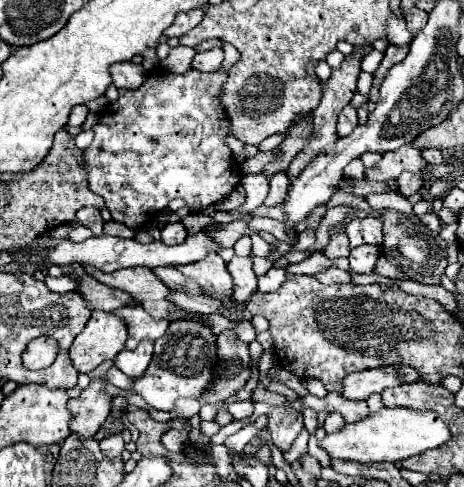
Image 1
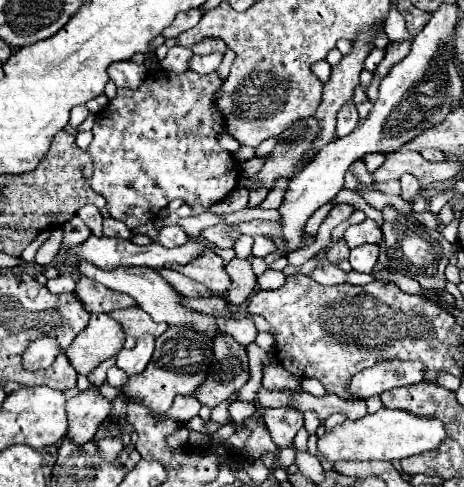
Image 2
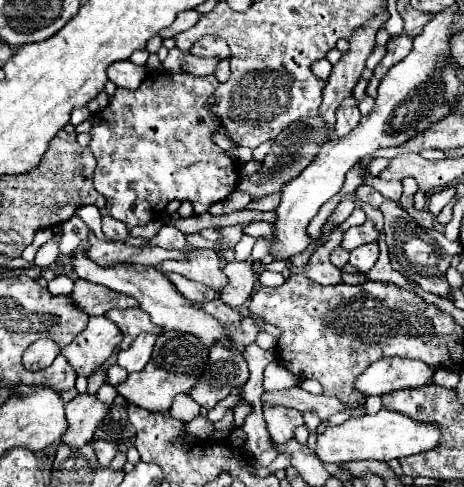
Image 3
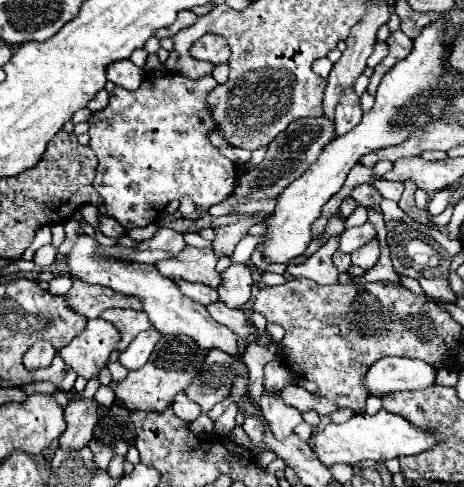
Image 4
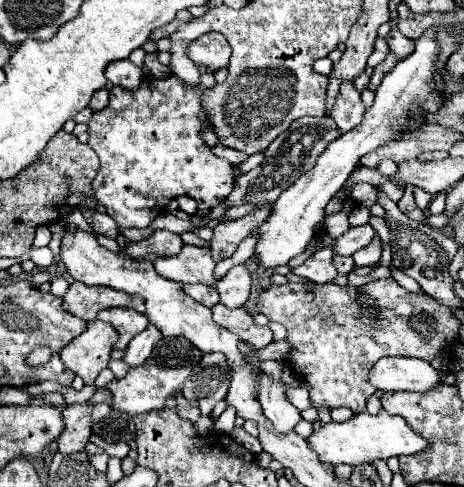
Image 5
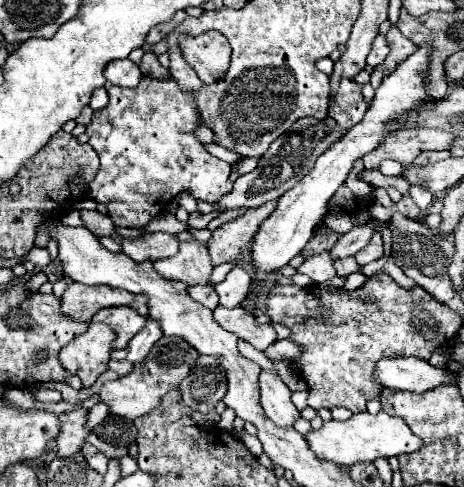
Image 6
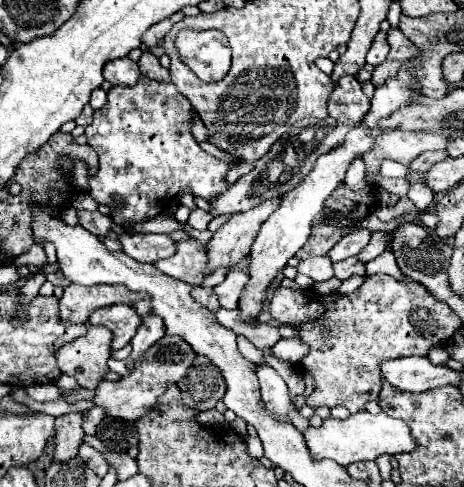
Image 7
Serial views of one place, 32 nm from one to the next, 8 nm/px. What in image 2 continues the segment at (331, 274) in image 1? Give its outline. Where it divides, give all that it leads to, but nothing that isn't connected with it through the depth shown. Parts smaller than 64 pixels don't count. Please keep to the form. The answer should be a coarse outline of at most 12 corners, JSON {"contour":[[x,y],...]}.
{"contour":[[328,260],[312,270],[320,284],[342,284],[346,274]]}

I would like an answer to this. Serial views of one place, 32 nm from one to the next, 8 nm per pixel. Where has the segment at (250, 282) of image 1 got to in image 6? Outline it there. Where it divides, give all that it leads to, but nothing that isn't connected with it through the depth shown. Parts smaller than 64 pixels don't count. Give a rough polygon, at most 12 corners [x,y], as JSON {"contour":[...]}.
{"contour":[[234,266],[216,284],[220,304],[236,308],[250,288],[250,274]]}

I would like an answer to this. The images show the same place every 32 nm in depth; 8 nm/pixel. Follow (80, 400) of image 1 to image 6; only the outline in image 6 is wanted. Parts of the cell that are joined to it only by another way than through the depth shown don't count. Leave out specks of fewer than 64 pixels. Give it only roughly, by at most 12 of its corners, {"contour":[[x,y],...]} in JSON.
{"contour":[[88,410],[60,414],[60,458],[80,452]]}

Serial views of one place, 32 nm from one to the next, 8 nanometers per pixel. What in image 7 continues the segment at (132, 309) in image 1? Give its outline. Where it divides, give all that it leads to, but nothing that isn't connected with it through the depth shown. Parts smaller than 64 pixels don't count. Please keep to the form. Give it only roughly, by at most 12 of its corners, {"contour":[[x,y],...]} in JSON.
{"contour":[[130,306],[98,308],[88,324],[110,328],[112,350],[136,334],[140,316]]}

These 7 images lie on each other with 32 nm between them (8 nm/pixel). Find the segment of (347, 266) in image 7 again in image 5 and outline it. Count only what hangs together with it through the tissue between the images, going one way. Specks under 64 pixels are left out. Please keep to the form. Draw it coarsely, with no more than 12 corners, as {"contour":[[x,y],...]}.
{"contour":[[334,256],[338,274],[350,274],[356,268],[348,256]]}

